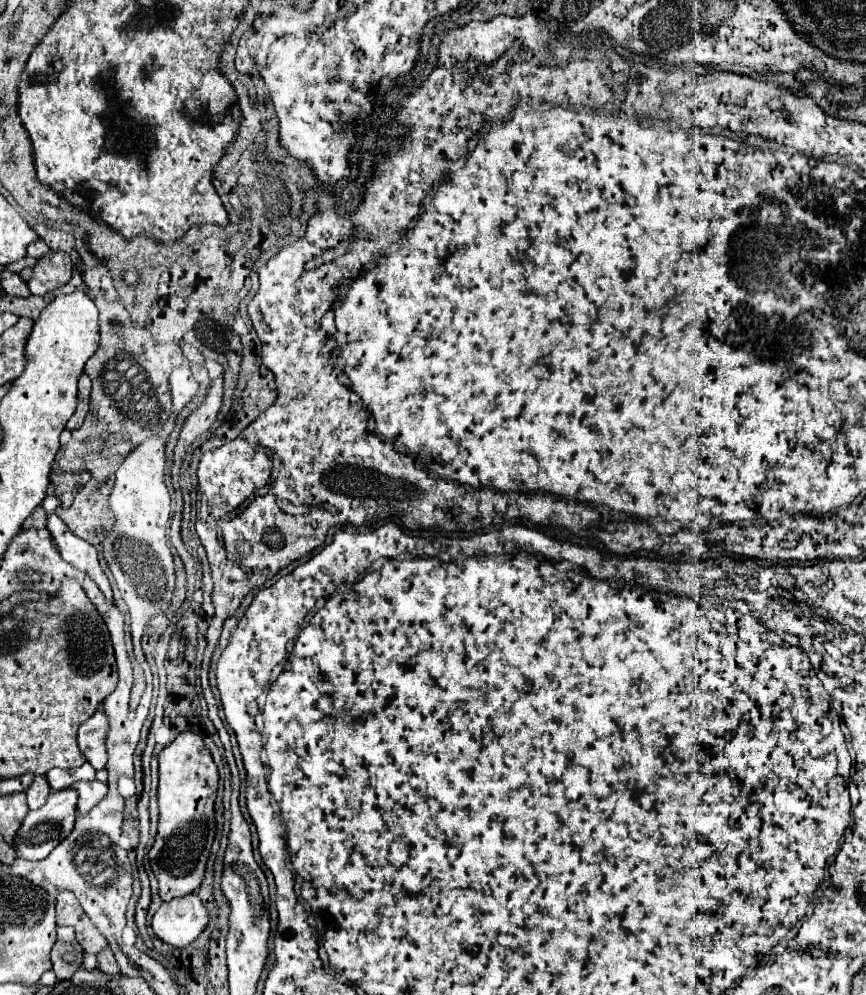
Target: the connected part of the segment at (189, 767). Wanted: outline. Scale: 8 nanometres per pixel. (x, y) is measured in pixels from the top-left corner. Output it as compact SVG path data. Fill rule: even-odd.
M182 732L168 744L160 756L160 782L158 782L158 834L148 852L150 868L160 884L160 898L164 902L192 894L202 878L204 866L214 842L214 800L218 790L218 770L204 746L202 738L194 732Z

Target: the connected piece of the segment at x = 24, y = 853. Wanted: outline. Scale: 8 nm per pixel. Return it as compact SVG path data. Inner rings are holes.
M66 788L66 790L52 792L42 808L30 810L26 814L26 818L22 820L22 824L16 832L16 838L12 842L12 848L16 850L18 858L24 858L24 860L42 860L42 858L46 858L64 840L64 820L66 818L68 818L68 832L72 830L76 800L78 800L78 794L70 788Z

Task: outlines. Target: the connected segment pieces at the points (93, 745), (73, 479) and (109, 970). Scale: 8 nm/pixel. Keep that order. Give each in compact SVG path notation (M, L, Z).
M96 710L78 730L78 748L96 770L104 768L106 764L106 748L104 748L106 730L108 722L102 710Z
M52 472L50 474L52 492L54 492L54 496L60 498L62 508L70 508L74 494L88 480L90 480L90 472Z
M106 946L106 950L100 950L100 954L96 954L96 958L98 958L98 968L102 972L106 972L106 974L118 974L120 972L118 964L116 964L116 960L114 960L114 956L112 956L108 946Z

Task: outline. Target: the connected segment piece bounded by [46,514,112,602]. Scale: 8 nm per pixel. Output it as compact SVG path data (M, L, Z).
M50 514L48 516L48 524L46 524L48 532L52 534L58 550L60 550L60 556L70 562L72 566L84 570L98 586L100 590L104 592L106 600L112 602L112 590L110 590L110 584L108 584L108 578L106 574L102 572L100 564L98 564L98 556L96 556L96 548L92 544L88 544L86 540L74 536L68 526L56 516L56 514Z

